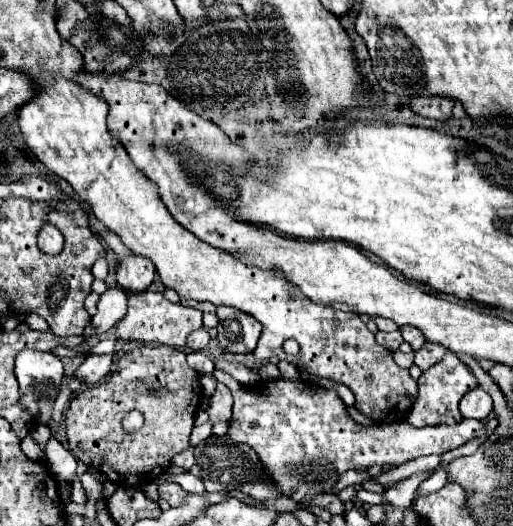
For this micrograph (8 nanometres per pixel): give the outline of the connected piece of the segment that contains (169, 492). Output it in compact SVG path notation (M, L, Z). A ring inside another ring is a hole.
M159 484L159 496L163 498L163 500L167 500L169 502L169 506L173 506L173 508L177 508L177 506L181 506L183 504L183 500L187 498L187 492L179 486L179 484Z

